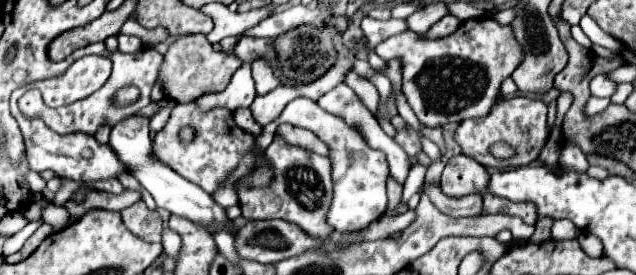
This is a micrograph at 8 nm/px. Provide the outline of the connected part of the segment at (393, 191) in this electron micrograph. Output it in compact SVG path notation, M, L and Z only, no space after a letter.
M391 176L387 178L387 196L389 196L389 212L395 212L395 208L399 208L399 196L401 196L401 184L397 180L393 180Z

